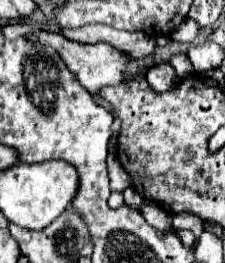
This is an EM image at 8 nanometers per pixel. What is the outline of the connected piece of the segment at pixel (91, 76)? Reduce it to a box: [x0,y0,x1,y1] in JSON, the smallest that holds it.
[25,30,129,96]

